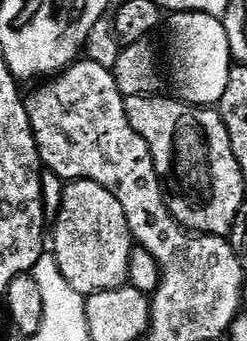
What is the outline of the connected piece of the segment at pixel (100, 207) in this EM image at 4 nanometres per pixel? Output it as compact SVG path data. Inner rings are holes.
M73 181L63 190L63 202L54 214L55 230L49 237L55 240L53 252L61 275L65 275L69 287L84 295L113 291L128 284L129 255L133 238L129 231L129 219L121 211L121 203L105 187L92 181Z

